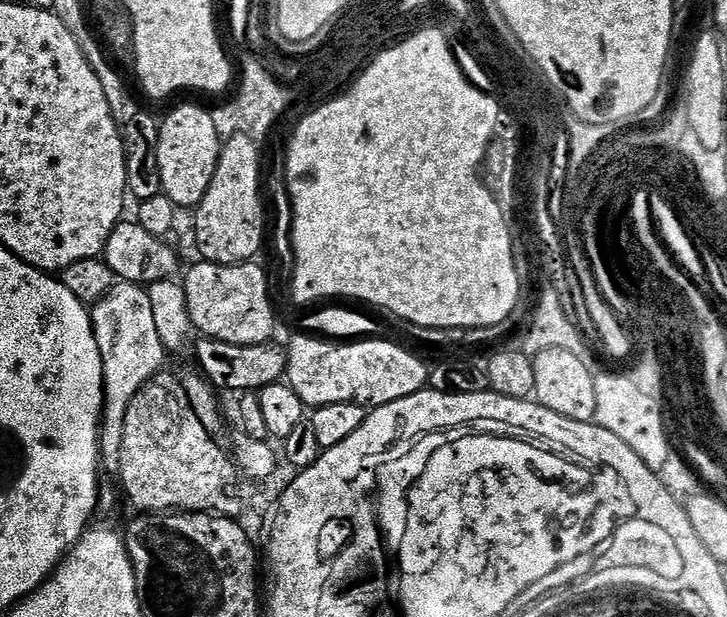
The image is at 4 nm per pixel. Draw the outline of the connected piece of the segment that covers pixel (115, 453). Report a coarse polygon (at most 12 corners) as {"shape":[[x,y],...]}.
{"shape":[[147,287],[91,305],[103,362],[101,467],[121,472],[126,410],[163,371]]}

